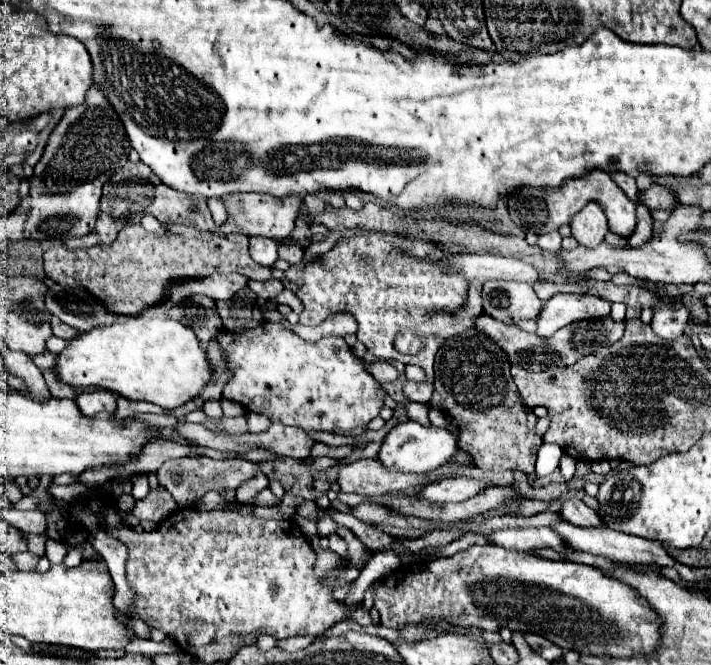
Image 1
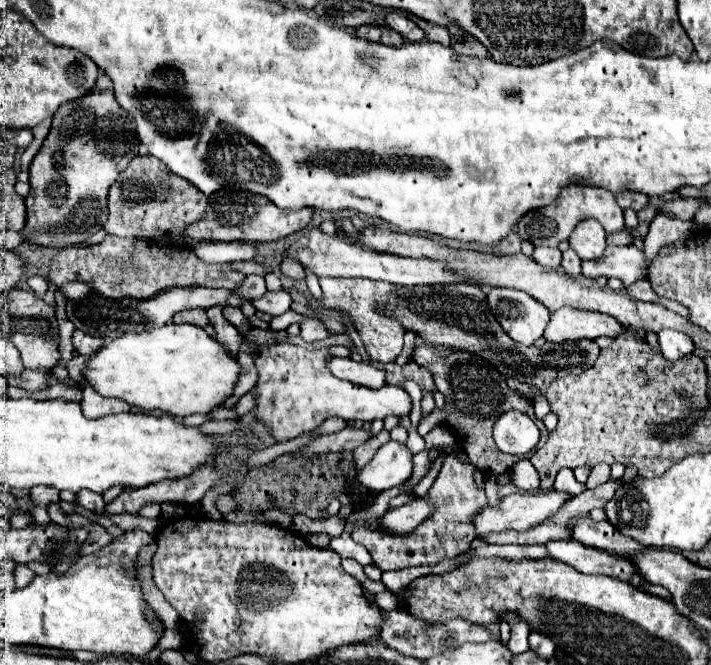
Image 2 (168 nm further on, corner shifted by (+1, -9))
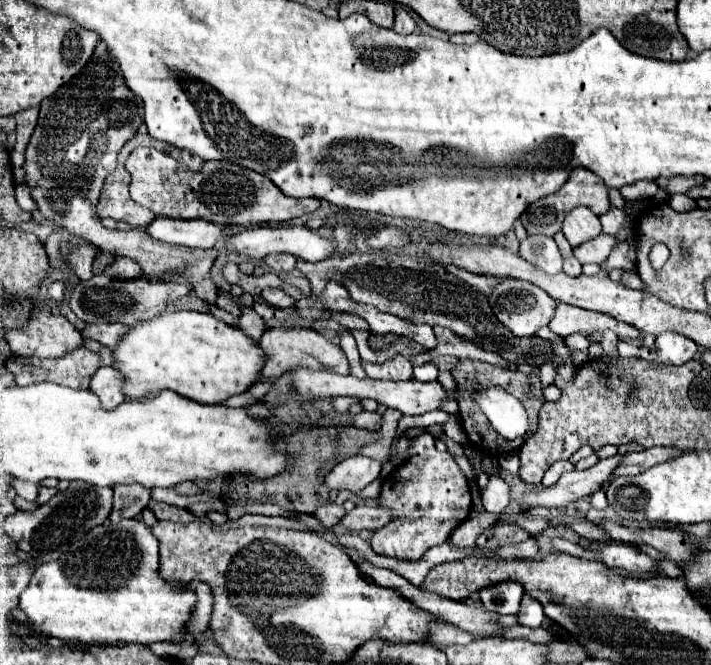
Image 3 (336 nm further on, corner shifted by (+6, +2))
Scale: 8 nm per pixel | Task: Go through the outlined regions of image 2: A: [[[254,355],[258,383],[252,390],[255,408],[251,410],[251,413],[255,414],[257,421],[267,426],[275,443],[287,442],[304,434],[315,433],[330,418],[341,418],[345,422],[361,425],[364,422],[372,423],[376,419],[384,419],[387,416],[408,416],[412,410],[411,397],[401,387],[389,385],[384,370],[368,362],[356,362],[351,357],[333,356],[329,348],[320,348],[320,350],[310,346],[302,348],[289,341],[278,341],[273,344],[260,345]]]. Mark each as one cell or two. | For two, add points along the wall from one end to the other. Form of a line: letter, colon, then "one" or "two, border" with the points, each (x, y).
A: two, border (333, 357), (327, 362), (327, 368), (340, 379), (372, 388), (379, 388), (386, 383)

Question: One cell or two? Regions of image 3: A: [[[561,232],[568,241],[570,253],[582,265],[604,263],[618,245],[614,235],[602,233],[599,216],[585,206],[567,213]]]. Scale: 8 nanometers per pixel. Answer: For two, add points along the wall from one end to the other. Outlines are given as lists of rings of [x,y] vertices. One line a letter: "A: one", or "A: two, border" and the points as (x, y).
A: two, border (601, 232), (585, 241), (570, 249)

